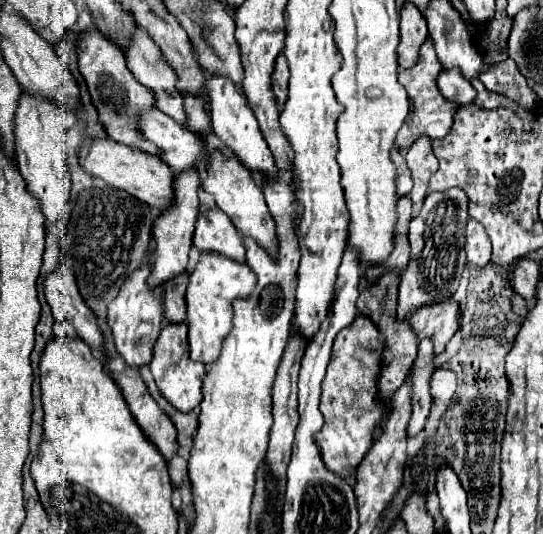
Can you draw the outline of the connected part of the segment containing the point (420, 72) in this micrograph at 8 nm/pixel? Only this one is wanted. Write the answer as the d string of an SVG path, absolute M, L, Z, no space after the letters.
M425 40L425 44L421 46L421 54L419 54L419 62L417 66L409 68L409 70L401 70L399 72L399 82L407 88L409 100L411 100L411 112L403 124L403 128L397 134L395 144L403 150L407 150L421 134L427 134L431 140L433 138L443 138L443 134L447 134L451 130L453 124L453 114L459 106L455 106L455 102L449 102L447 98L441 96L439 88L437 88L437 76L443 72L443 64L439 62L437 54L435 54L435 44L429 40Z

